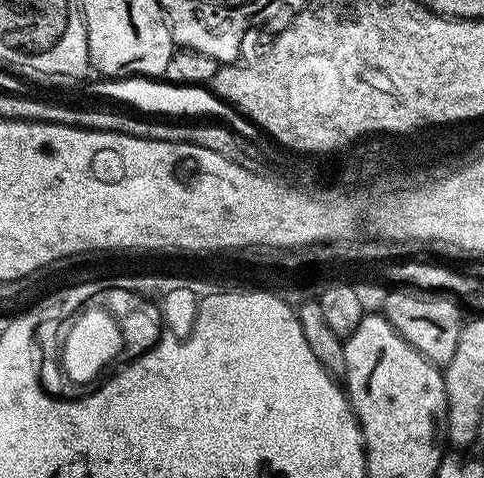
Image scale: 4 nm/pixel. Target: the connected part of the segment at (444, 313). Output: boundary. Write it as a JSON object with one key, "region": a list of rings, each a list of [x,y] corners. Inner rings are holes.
{"region":[[[406,293],[410,294],[392,294],[385,300],[384,307],[382,307],[384,317],[387,318],[388,323],[390,323],[422,357],[428,359],[430,362],[436,363],[436,365],[441,368],[447,366],[458,348],[458,336],[462,332],[462,328],[466,321],[465,315],[460,315],[461,307],[448,296],[418,296],[422,298],[415,298],[415,293]]]}

